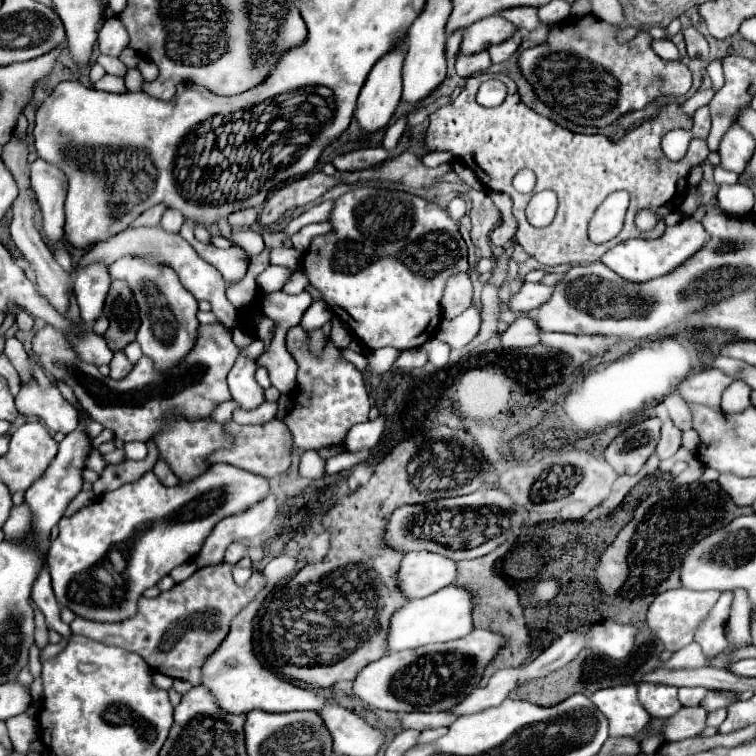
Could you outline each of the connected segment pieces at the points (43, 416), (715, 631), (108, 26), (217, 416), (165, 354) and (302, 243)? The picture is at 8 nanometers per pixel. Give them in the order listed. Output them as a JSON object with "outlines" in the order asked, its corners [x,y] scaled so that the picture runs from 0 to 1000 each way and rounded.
{"outlines":[[[[48,500],[29,508],[21,540],[29,550],[50,550],[69,571],[90,574],[103,563],[103,542],[85,529],[71,505],[63,513],[56,513]]],[[[967,782],[955,783],[952,794],[944,799],[939,812],[926,823],[918,836],[918,847],[929,854],[929,862],[939,870],[944,865],[944,847],[958,841],[958,823],[964,816],[970,786]]],[[[148,21],[138,29],[138,34],[132,40],[130,58],[132,58],[132,69],[143,71],[143,74],[156,74],[167,63],[169,45],[153,21]]],[[[304,529],[304,532],[294,532],[291,537],[286,537],[286,540],[280,542],[278,553],[286,556],[286,558],[294,558],[294,561],[296,561],[296,558],[302,558],[302,556],[307,553],[307,542],[310,542],[310,540],[315,540],[312,532],[307,532],[307,529]]],[[[164,339],[143,354],[151,370],[169,373],[177,397],[185,413],[185,434],[183,434],[183,455],[188,458],[190,471],[198,471],[209,489],[230,487],[257,458],[259,452],[259,394],[238,376],[233,360],[217,349],[198,349],[185,339]]],[[[423,294],[423,296],[407,296],[402,299],[397,307],[392,307],[386,312],[386,323],[392,331],[397,333],[405,333],[410,328],[410,317],[418,315],[418,312],[426,312],[426,310],[434,310],[439,304],[439,296],[437,294]]]]}

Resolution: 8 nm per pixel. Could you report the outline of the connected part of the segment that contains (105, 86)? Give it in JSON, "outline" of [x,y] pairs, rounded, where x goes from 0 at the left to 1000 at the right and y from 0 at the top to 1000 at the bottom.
{"outline":[[[140,98],[135,106],[130,106],[124,111],[130,119],[138,119],[138,122],[167,122],[167,114],[164,114],[164,103],[159,101],[146,101]]]}

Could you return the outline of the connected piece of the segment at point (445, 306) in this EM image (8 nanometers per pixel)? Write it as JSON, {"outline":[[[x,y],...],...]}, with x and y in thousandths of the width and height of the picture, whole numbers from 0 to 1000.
{"outline":[[[618,361],[598,362],[590,370],[587,392],[585,392],[585,410],[590,421],[601,421],[611,415],[624,402],[624,373]]]}

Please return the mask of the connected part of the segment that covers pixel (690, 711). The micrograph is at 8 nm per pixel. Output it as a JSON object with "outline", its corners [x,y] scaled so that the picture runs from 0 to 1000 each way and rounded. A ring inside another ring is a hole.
{"outline":[[[931,934],[902,937],[892,947],[878,952],[876,971],[884,981],[923,974],[934,963],[934,950],[937,950],[937,939]]]}

